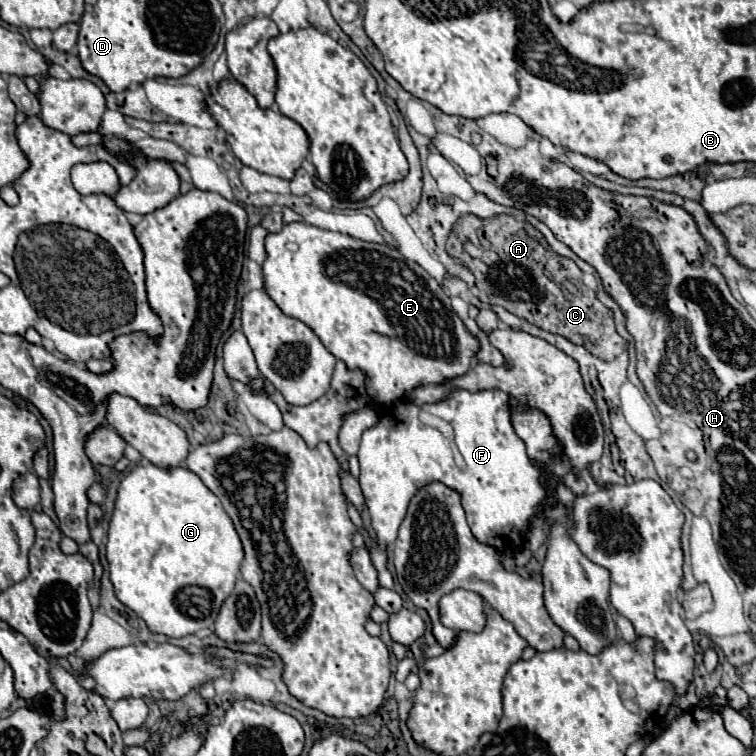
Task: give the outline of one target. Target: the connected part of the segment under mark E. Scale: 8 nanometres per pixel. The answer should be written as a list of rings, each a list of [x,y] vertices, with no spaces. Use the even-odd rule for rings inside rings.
[[[290,222],[284,224],[280,232],[268,232],[264,248],[266,260],[262,264],[262,276],[266,294],[286,316],[310,326],[320,342],[342,360],[348,370],[362,370],[366,374],[366,392],[376,402],[390,404],[402,400],[418,386],[444,384],[470,370],[480,350],[478,340],[452,310],[444,288],[396,248],[326,232],[306,222]]]

